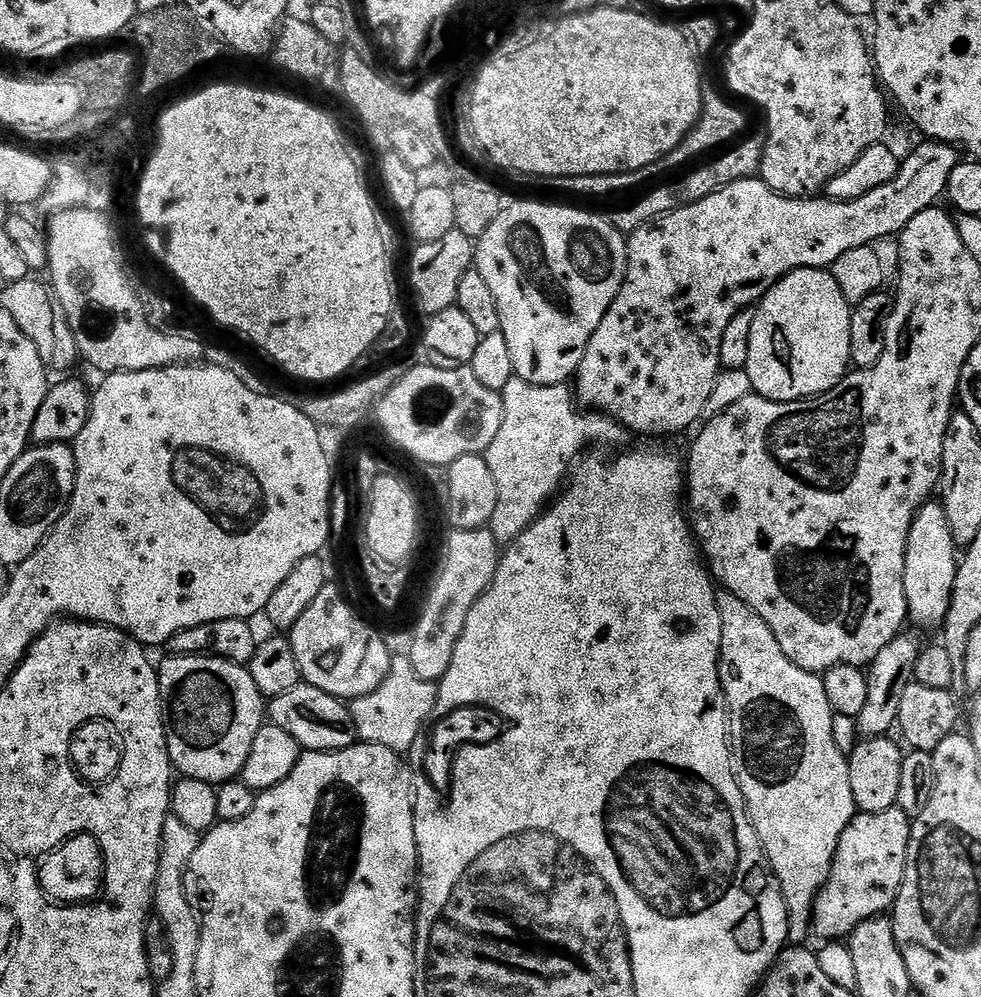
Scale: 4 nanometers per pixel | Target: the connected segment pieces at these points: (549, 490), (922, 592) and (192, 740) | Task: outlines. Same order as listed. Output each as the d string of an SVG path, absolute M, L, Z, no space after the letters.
M513 378L510 382L506 382L502 395L504 397L502 430L498 430L494 442L490 442L486 459L490 466L490 474L494 474L494 482L498 485L498 506L494 506L490 531L501 546L507 546L517 540L537 520L553 497L561 491L570 469L581 459L582 453L588 450L583 448L588 448L591 444L604 443L616 448L612 450L620 450L627 445L624 443L630 439L630 433L624 425L602 412L582 410L581 405L574 399L573 389L568 384L538 386Z
M939 502L922 505L910 526L904 563L908 620L914 627L943 629L946 610L950 610L957 563L958 545L950 534L950 522L946 522L946 510Z
M165 655L164 661L159 661L158 671L160 674L160 701L164 707L164 729L166 730L166 746L168 757L172 759L173 769L181 777L188 777L213 786L225 784L228 780L235 780L243 773L246 766L246 758L250 758L250 746L254 746L254 738L258 730L266 722L266 698L254 686L254 678L251 671L243 664L236 664L232 660L223 660L220 656L173 656Z

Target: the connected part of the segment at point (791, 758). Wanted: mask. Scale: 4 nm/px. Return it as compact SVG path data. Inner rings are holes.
M727 590L721 591L717 595L716 601L718 602L718 614L722 614L722 646L720 647L720 681L724 687L724 700L728 704L728 722L730 725L730 743L732 746L732 766L736 770L736 780L740 783L740 789L744 795L744 801L748 807L748 816L752 820L754 830L758 834L758 838L762 842L764 852L768 855L768 861L770 866L774 870L774 874L778 878L780 883L780 889L784 895L784 901L786 902L786 910L788 911L788 939L793 945L800 946L805 943L804 940L807 936L810 936L810 929L812 926L812 906L816 903L816 896L822 890L824 883L828 881L828 875L832 869L832 863L834 862L834 854L838 850L838 838L842 838L842 830L846 830L846 826L850 826L850 822L856 817L858 811L856 803L854 802L854 793L850 790L850 770L848 769L848 758L845 752L838 750L838 746L834 743L834 730L832 729L832 717L834 715L830 702L826 702L826 686L823 679L815 672L807 672L802 670L798 666L794 666L794 662L790 662L790 658L786 658L786 654L782 654L782 646L778 646L778 638L774 638L774 630L770 630L770 626L766 626L766 622L762 622L762 618L758 618L758 614L754 614L754 610L750 610L750 606L746 602L742 602L732 592Z

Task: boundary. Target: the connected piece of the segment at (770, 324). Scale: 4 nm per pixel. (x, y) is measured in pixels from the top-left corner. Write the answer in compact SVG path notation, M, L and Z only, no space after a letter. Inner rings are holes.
M803 268L783 276L754 308L746 369L753 393L774 402L794 402L834 390L852 364L852 310L831 271Z

